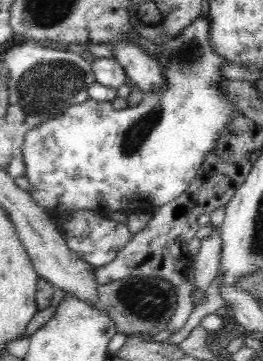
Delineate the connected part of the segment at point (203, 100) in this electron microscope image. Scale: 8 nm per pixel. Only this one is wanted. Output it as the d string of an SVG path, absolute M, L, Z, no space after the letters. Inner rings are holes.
M200 16L179 36L160 45L159 64L166 84L153 93L144 93L137 106L117 110L110 102L89 98L26 133L21 158L25 167L23 176L30 186L27 193L53 219L59 232L63 218L67 220L75 211L91 211L107 218L113 212L156 211L175 202L187 190L209 148L213 148L217 136L229 126L232 115L237 112L227 93L217 88L221 81L217 68L226 61L216 56L209 47L207 30L209 21Z

